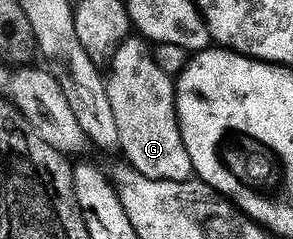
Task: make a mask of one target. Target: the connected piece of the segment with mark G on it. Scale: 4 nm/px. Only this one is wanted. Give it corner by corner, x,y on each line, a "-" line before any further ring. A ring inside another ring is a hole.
130,35
126,40
122,41
118,45
118,49
114,53
114,57
110,59
108,64
108,70
105,74
105,84
106,84
106,93
108,95
108,100
112,105
112,112
115,116
116,121
116,130
119,131
119,143
118,149
120,153
123,153
125,164
133,166
141,175
146,175
152,179
158,180
188,180
192,177
192,170
190,167
190,160
188,159
188,151
184,147
184,139
180,135
180,127
178,126
178,116
176,115
176,107
174,106
174,83
172,77
166,74
164,71
157,66
157,61
154,58
151,46
147,44
142,37
138,35

